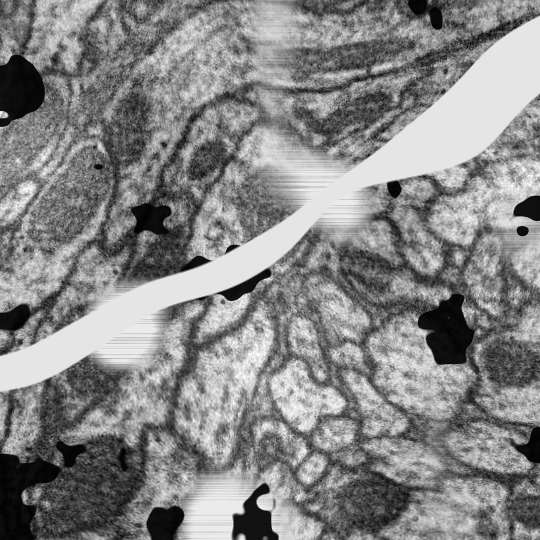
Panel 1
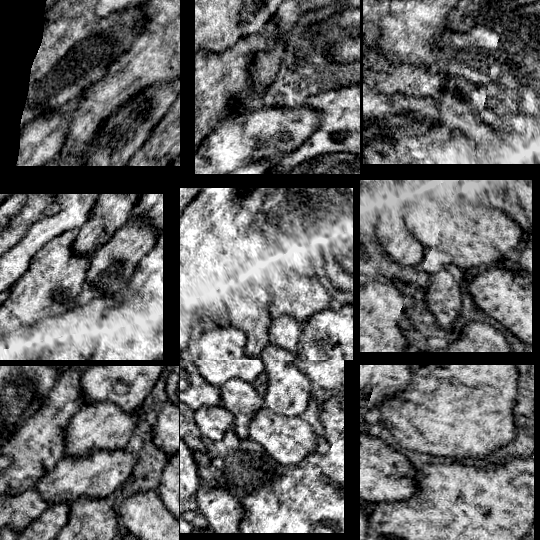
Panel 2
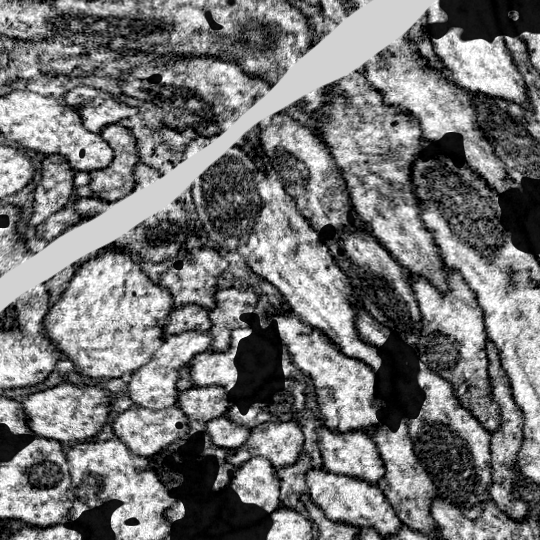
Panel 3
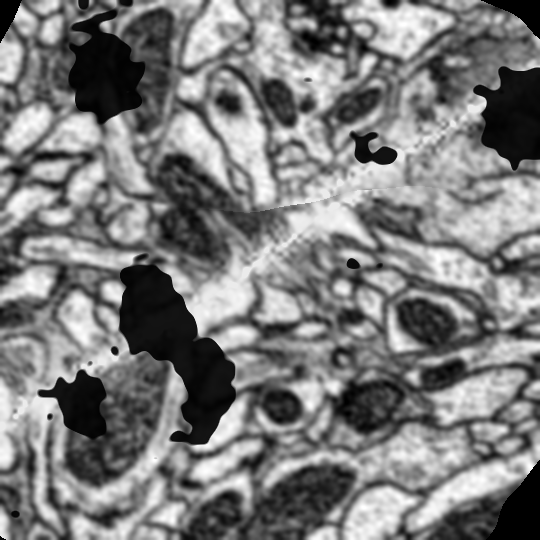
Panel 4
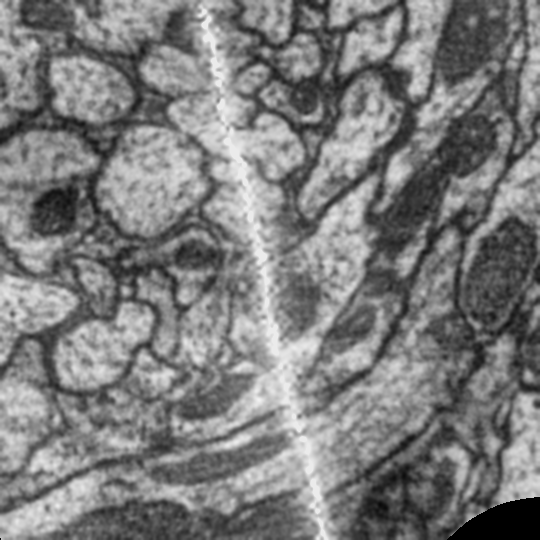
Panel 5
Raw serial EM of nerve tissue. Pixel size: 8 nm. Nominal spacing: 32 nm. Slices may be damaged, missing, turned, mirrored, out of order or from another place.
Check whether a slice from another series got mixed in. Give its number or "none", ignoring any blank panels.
4

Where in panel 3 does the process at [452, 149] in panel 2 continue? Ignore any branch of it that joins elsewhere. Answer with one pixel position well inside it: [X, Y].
[109, 110]

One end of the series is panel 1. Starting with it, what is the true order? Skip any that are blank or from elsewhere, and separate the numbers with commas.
1, 5, 3, 2

